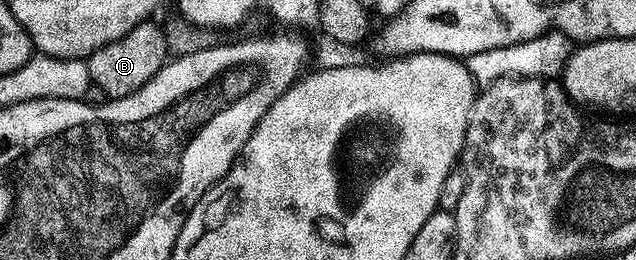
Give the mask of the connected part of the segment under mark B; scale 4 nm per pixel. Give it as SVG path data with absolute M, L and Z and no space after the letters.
M146 22L127 30L123 38L95 50L87 58L89 79L99 86L110 98L118 100L137 92L170 59L169 43L165 41L165 28L162 25Z

